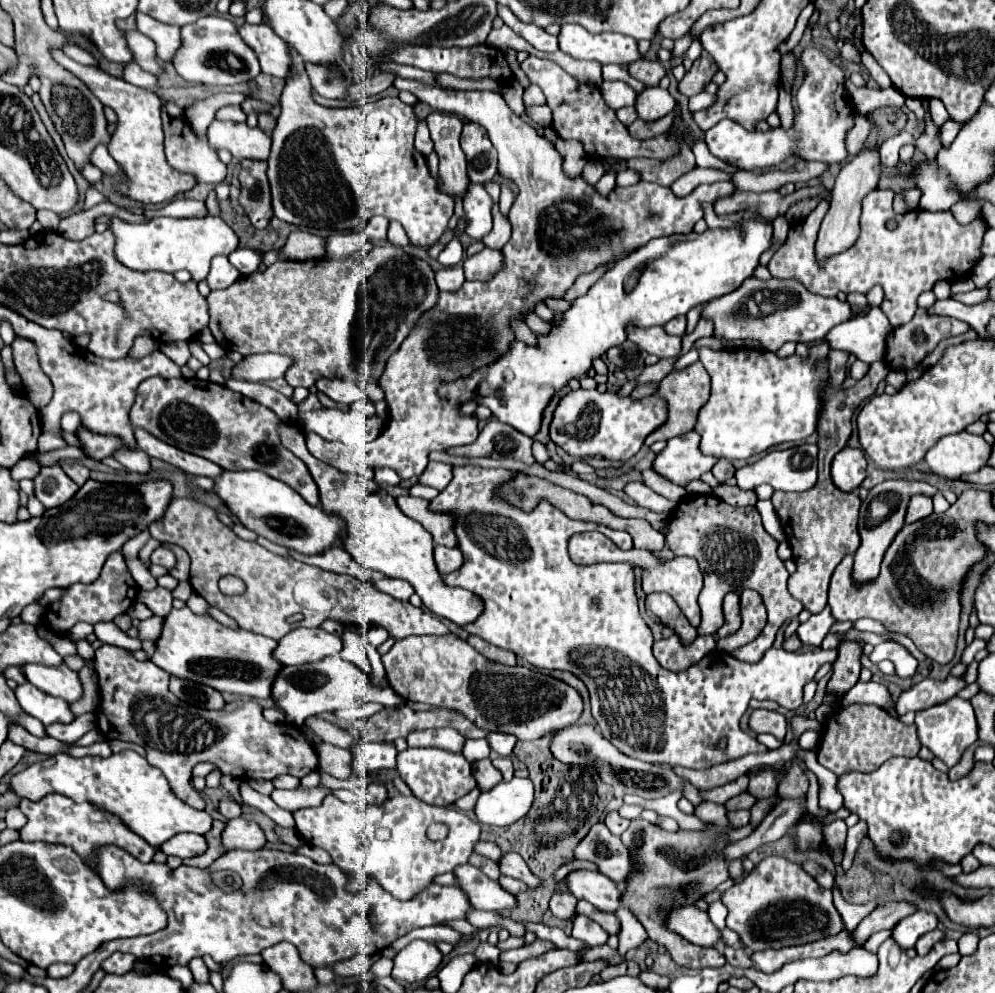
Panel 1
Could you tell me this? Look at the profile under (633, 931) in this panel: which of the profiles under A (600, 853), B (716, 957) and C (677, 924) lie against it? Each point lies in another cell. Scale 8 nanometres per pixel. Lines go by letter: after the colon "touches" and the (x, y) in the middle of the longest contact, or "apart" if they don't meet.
A: apart
B: touches (636, 919)
C: apart

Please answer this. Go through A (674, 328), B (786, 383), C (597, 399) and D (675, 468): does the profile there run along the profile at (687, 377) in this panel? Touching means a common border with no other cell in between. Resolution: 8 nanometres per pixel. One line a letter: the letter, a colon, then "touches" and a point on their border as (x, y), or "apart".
A: apart
B: touches (709, 391)
C: touches (664, 420)
D: touches (680, 434)

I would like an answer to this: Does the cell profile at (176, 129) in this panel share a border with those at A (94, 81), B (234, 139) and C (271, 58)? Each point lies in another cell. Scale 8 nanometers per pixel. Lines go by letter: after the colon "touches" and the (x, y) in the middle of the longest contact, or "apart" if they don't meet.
A: touches (166, 158)
B: touches (209, 145)
C: apart

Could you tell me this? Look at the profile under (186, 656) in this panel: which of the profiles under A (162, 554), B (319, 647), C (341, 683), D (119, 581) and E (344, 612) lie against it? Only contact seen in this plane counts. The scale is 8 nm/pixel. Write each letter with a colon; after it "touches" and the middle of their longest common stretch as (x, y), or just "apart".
A: apart
B: touches (275, 657)
C: touches (273, 679)
D: apart
E: touches (259, 633)

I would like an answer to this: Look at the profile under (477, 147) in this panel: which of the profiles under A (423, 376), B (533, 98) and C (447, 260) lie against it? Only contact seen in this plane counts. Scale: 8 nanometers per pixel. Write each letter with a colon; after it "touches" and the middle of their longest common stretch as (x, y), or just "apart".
A: touches (489, 138)
B: apart
C: apart

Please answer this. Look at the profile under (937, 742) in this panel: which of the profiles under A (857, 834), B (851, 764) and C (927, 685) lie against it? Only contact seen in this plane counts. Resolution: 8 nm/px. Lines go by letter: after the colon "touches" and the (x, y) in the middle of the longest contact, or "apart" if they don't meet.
A: apart
B: touches (916, 733)
C: touches (936, 704)

